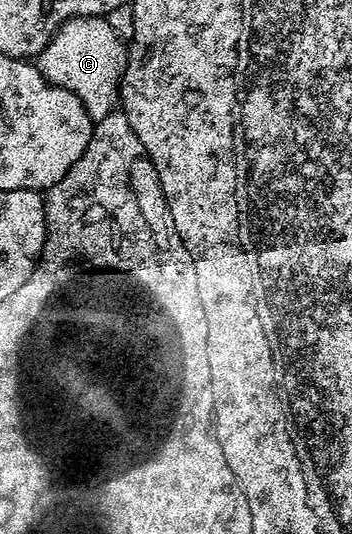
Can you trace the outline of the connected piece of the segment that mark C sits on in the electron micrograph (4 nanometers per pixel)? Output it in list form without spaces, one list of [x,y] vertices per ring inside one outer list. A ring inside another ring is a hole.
[[[103,16],[71,18],[55,31],[47,47],[37,55],[39,71],[54,86],[73,92],[73,96],[85,104],[92,123],[101,121],[116,109],[119,83],[123,81],[129,53],[124,39],[122,42],[118,32],[107,22],[110,21]]]

